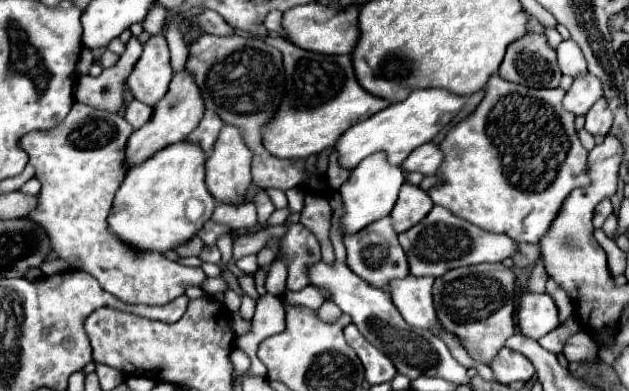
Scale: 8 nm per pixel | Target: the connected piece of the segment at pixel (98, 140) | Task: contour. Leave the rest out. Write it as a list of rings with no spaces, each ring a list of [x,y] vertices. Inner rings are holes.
[[[74,103],[68,117],[54,131],[26,135],[22,147],[30,155],[36,179],[42,183],[38,207],[28,213],[28,219],[34,219],[46,231],[50,247],[62,259],[94,275],[104,291],[132,305],[166,305],[184,295],[186,287],[198,287],[206,275],[200,267],[184,267],[168,261],[162,253],[138,251],[108,229],[106,217],[114,193],[128,173],[126,141],[132,131],[122,115],[108,115],[108,111]]]

